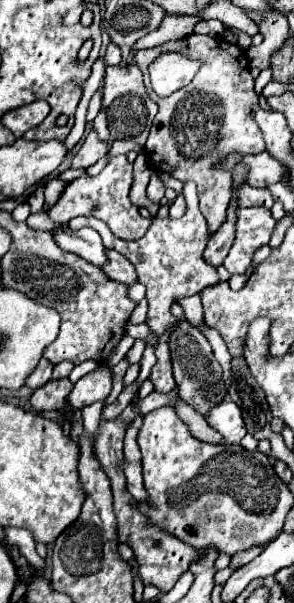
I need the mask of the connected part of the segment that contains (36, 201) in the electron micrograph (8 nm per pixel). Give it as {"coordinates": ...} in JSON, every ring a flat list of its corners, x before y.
{"coordinates":[[37,186,31,196,27,198,27,202,31,204,31,212,41,212,43,210,43,192,45,192,45,186]]}

